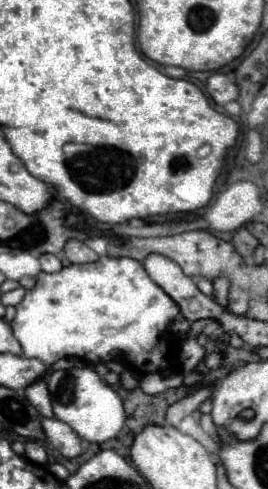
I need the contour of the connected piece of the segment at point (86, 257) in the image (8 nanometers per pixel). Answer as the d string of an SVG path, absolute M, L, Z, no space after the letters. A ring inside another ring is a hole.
M68 240L64 246L64 254L72 264L88 264L98 260L98 254L90 250L82 240Z

